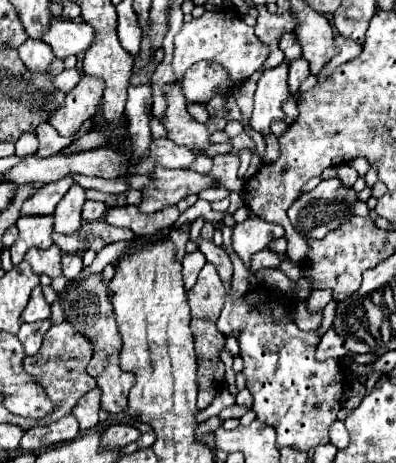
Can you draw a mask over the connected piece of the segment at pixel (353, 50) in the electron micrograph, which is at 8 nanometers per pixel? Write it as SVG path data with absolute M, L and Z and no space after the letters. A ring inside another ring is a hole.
M341 35L336 37L336 44L338 44L338 56L328 66L324 66L324 70L318 74L318 80L328 78L336 66L340 66L340 64L344 64L348 60L354 60L362 52L362 44L358 44L358 42L354 42L354 40Z

